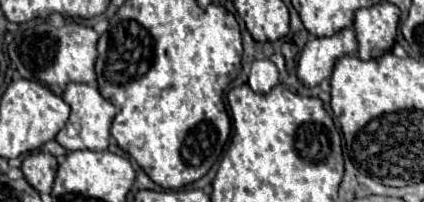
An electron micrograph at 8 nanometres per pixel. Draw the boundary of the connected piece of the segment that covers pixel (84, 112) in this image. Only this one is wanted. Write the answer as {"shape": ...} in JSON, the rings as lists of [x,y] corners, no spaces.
{"shape":[[[69,83],[63,91],[65,103],[71,107],[71,117],[67,125],[57,133],[59,145],[63,145],[69,151],[77,149],[89,149],[89,151],[105,151],[109,147],[109,129],[113,123],[113,117],[117,115],[117,107],[101,97],[97,87],[83,85],[83,83]]]}

